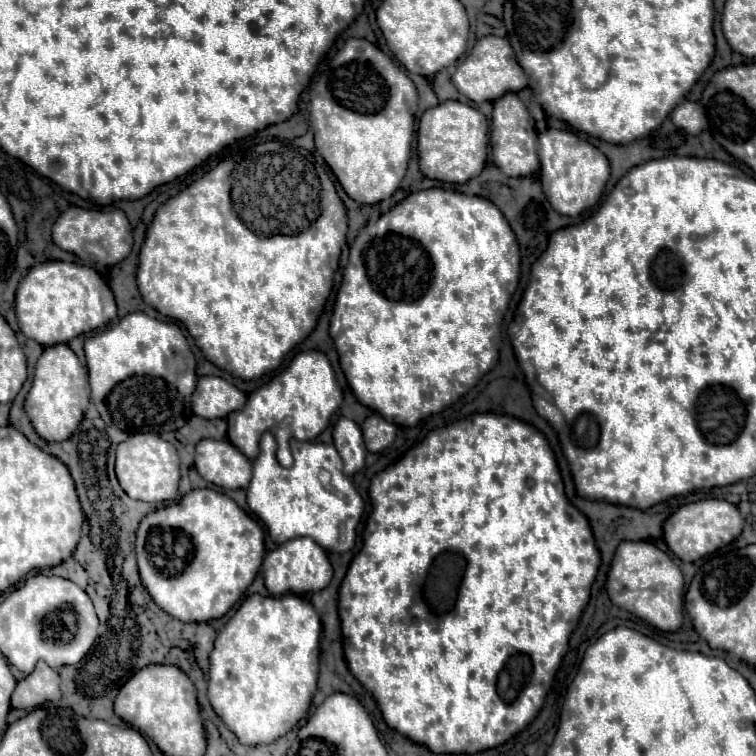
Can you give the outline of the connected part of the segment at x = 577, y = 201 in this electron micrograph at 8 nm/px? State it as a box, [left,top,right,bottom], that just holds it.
[538,128,610,216]

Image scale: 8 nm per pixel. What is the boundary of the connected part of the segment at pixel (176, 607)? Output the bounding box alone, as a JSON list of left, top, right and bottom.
[136,488,264,622]

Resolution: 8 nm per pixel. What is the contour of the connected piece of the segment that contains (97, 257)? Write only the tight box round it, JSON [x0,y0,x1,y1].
[52,206,132,266]

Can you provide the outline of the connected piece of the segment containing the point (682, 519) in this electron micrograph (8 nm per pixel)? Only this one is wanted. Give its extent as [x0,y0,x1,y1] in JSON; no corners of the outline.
[664,498,744,562]

